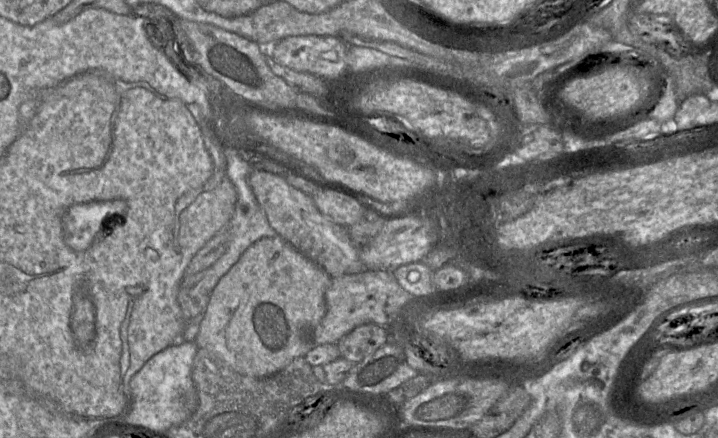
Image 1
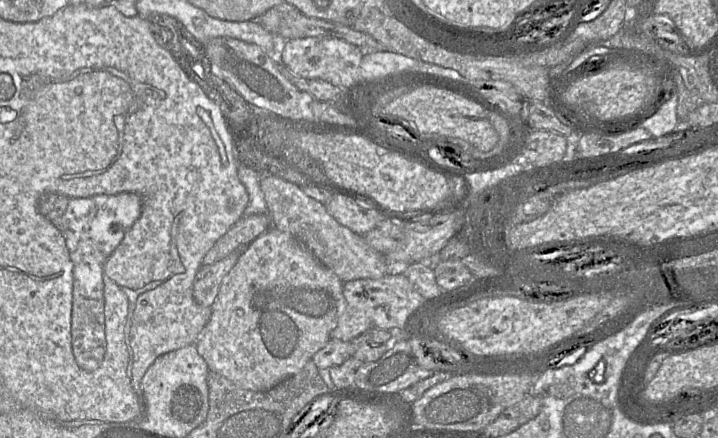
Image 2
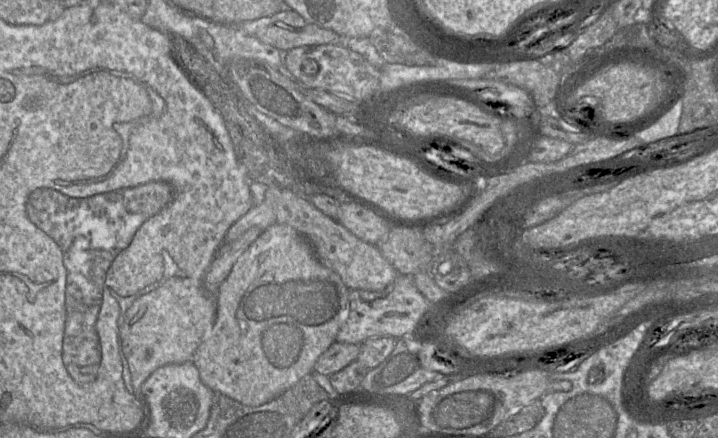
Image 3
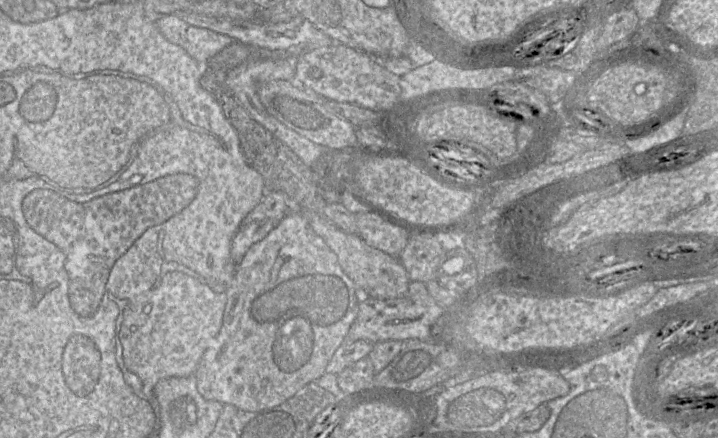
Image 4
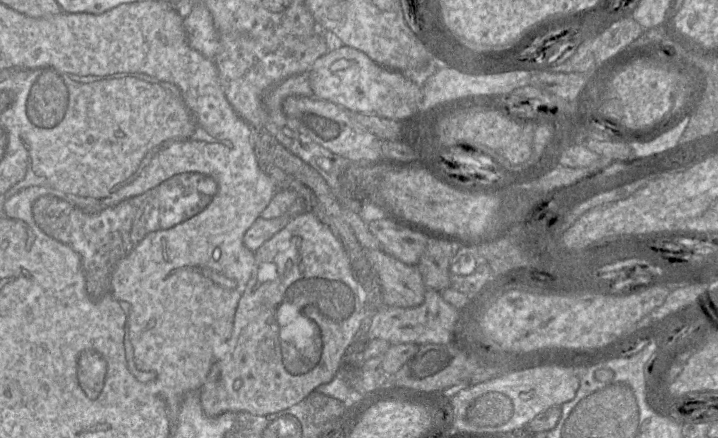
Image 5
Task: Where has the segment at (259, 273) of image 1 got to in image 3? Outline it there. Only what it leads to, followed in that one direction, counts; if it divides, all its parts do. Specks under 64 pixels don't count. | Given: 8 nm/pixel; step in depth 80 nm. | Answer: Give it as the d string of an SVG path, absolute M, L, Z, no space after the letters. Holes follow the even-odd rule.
M273 224L265 229L238 258L230 274L217 290L217 308L214 326L209 336L194 352L191 361L199 372L200 380L213 392L220 392L247 406L259 406L273 400L292 387L302 377L311 374L319 356L335 342L339 329L349 317L349 292L350 290L345 286L340 276L320 263L312 245L305 237L288 225Z

